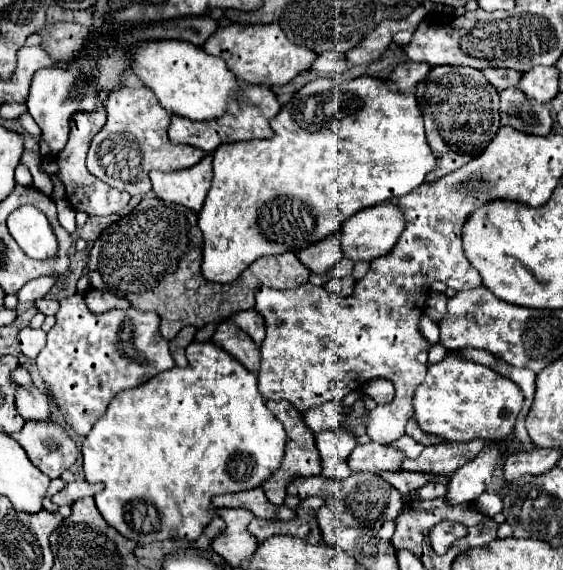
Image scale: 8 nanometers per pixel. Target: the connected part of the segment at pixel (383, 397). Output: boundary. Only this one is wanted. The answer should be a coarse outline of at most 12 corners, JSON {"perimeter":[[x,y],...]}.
{"perimeter":[[372,379],[364,391],[376,403],[394,397],[394,385],[386,379]]}

